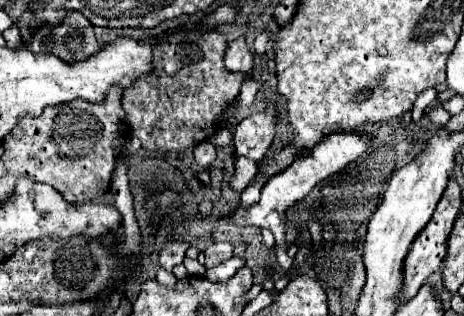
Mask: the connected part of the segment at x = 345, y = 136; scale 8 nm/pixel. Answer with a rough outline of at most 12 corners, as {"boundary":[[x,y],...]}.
{"boundary":[[369,134],[327,136],[291,168],[267,180],[261,200],[233,220],[269,228],[277,266],[289,270],[285,212],[317,182],[371,146]]}

